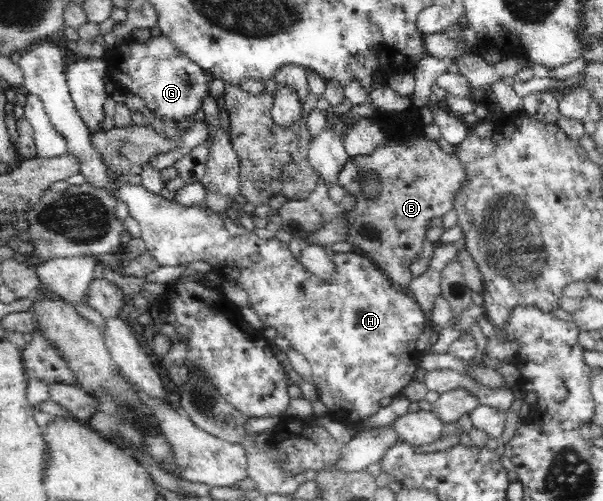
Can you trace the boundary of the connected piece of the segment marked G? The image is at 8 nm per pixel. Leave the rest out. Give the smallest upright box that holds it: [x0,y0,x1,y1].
[115,34,210,120]

